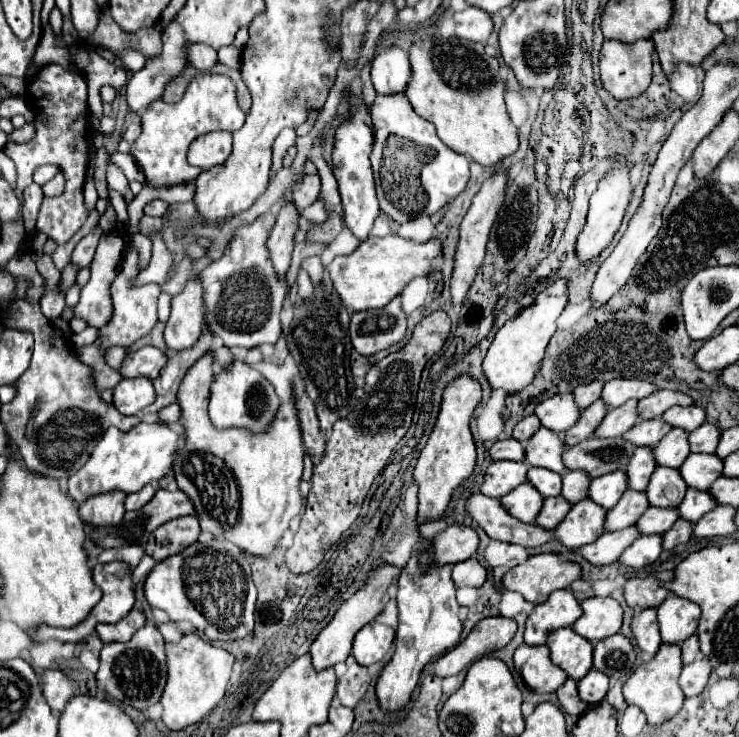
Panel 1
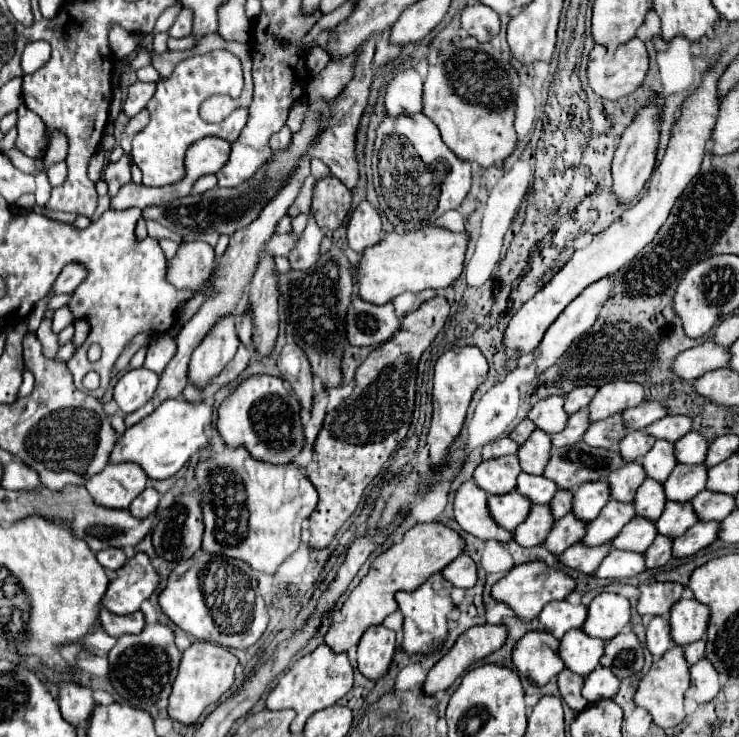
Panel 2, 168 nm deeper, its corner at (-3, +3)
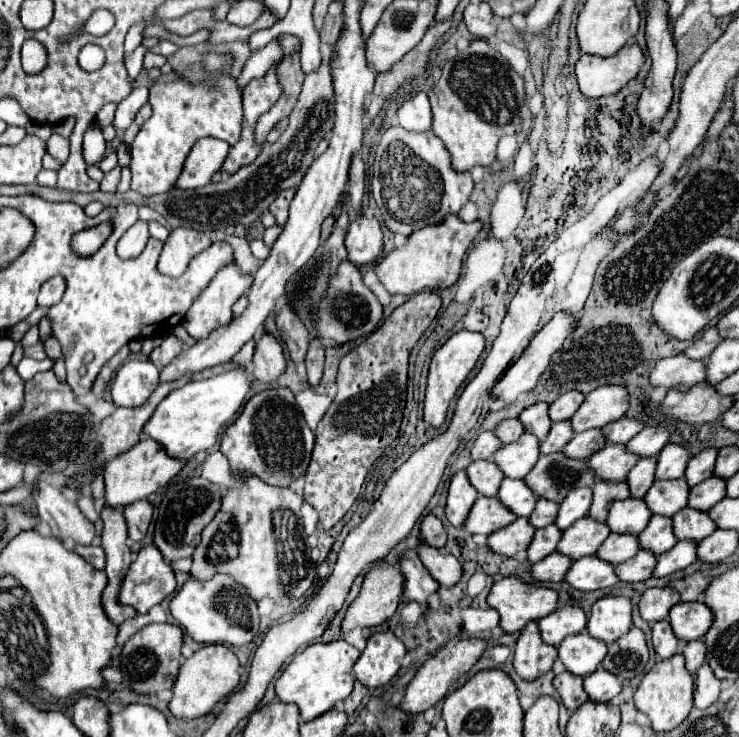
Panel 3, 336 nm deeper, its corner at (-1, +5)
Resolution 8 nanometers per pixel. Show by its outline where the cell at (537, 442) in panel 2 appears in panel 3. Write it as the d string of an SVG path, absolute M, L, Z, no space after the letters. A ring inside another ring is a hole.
M524 433L520 441L502 445L500 451L496 451L494 461L504 471L506 477L524 479L536 465L538 457L540 457L540 441L532 433Z

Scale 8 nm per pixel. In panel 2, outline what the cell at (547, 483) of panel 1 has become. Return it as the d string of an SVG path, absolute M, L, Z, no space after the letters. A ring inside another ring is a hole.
M520 473L518 481L516 481L516 489L520 495L528 497L532 505L546 505L550 503L550 499L556 493L556 483L542 477L542 475L528 475L528 473Z

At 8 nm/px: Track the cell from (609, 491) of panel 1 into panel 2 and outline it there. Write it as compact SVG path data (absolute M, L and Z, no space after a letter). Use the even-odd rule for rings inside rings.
M594 481L584 483L574 491L574 503L572 503L572 515L580 521L596 519L602 507L610 499L610 489L606 481Z

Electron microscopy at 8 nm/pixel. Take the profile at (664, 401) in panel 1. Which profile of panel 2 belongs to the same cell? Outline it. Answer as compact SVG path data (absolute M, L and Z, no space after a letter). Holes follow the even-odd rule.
M640 403L638 407L626 409L622 413L622 421L628 429L638 431L638 429L646 429L650 423L654 423L656 419L662 419L666 415L666 407L662 407L660 403Z

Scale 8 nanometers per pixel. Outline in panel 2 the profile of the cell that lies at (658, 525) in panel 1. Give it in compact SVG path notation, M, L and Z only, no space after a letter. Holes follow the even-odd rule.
M634 517L630 523L624 525L624 529L618 533L618 537L614 537L612 547L620 549L620 551L644 553L652 545L656 535L658 535L658 531L652 521L642 519L642 517Z

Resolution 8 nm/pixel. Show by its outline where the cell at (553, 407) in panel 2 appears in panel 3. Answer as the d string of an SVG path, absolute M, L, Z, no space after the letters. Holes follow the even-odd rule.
M534 403L528 409L524 409L522 425L528 433L534 433L540 441L544 441L552 425L552 419L548 417L548 403Z

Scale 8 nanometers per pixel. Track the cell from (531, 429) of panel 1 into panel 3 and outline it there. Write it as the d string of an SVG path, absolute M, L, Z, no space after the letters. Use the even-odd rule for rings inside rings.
M504 419L498 427L496 427L496 435L502 443L512 443L518 441L520 435L524 433L524 427L520 423L520 419Z

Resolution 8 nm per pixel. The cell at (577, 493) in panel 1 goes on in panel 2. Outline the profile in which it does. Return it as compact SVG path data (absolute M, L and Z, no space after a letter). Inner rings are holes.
M556 491L554 499L550 501L550 513L554 519L562 519L572 509L572 493L570 491Z

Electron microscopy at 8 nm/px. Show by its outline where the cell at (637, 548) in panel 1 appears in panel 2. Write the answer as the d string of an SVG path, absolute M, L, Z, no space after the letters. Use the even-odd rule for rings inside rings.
M610 549L600 567L594 571L596 579L630 579L644 571L644 555L632 551Z

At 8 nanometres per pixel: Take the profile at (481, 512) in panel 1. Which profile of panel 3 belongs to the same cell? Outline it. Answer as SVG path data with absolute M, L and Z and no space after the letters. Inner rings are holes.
M464 471L456 473L448 487L448 503L446 503L446 517L452 525L462 527L474 501L476 501L476 489L472 489L468 477Z

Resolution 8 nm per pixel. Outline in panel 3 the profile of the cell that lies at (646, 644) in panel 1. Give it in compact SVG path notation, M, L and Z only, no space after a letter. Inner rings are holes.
M668 619L656 621L652 625L652 645L654 645L656 655L662 657L662 659L668 659L678 651L678 639L672 633L672 627L670 627Z

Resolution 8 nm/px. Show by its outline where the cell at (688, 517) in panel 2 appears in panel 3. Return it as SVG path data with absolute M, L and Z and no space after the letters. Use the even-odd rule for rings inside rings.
M654 515L650 519L650 523L646 525L646 529L640 533L640 547L650 549L656 555L672 549L676 545L676 541L678 539L676 539L674 529L672 529L672 517Z

